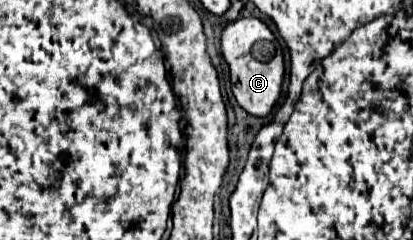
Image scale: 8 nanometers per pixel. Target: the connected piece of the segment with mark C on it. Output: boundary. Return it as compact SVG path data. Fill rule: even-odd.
M247 17L247 19L239 19L235 23L229 23L223 29L221 35L221 53L229 65L229 73L231 73L231 91L237 99L237 103L253 117L267 117L275 103L281 97L281 87L283 87L283 77L285 77L285 65L283 65L283 54L280 47L276 49L275 55L269 63L261 63L257 59L253 59L251 55L251 47L253 43L267 39L267 41L277 41L275 35L271 33L271 29L255 17Z

